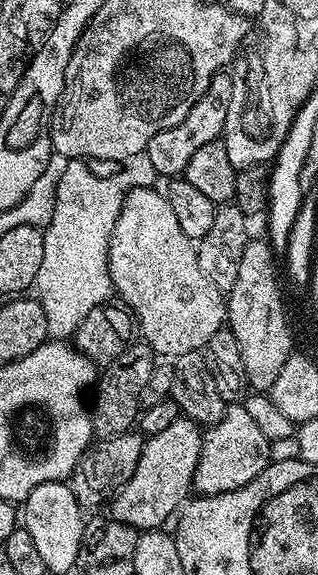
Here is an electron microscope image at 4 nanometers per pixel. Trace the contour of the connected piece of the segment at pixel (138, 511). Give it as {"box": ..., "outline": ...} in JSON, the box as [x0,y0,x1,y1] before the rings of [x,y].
{"box":[110,417,202,533],"outline":[[[186,417],[175,419],[173,425],[150,436],[143,444],[141,461],[137,461],[133,477],[129,477],[127,484],[115,492],[115,498],[110,500],[110,518],[121,521],[140,533],[162,528],[163,522],[171,514],[172,518],[192,494],[202,440],[200,425]]]}

